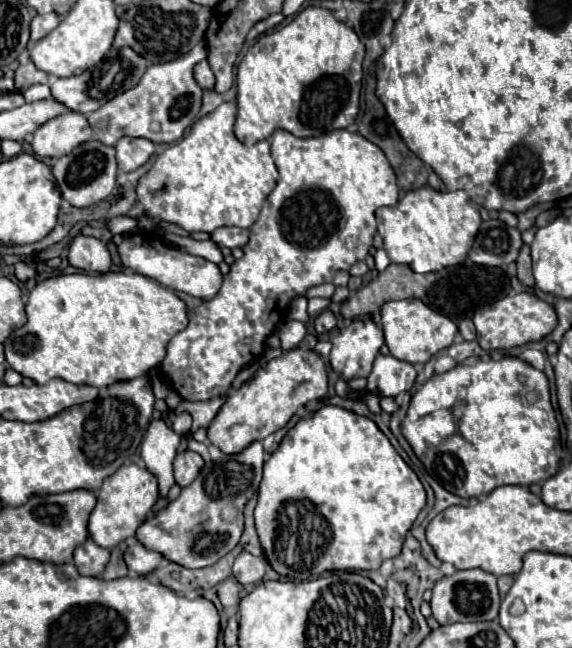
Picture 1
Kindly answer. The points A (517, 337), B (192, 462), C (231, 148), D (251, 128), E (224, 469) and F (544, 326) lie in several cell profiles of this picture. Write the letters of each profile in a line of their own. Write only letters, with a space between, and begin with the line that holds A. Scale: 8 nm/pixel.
A F
B
C
D
E

